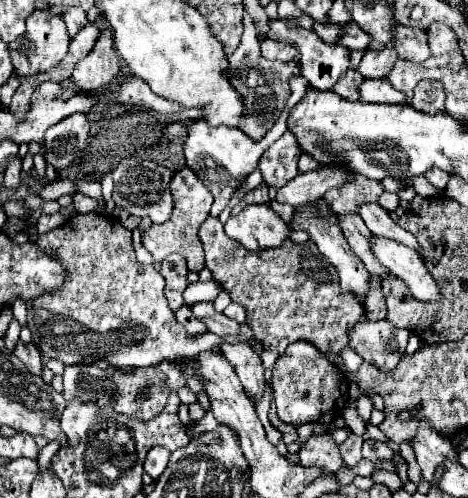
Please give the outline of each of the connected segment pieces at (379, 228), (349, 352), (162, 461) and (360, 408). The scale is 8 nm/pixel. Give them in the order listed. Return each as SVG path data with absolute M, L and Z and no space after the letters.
M364 204L364 206L360 206L360 216L364 218L368 230L374 236L382 236L382 238L394 240L398 244L410 246L412 250L420 252L420 244L418 244L416 236L412 236L412 232L408 232L408 230L400 228L398 224L394 224L390 214L380 204Z
M346 348L344 352L340 352L340 356L342 356L342 360L344 360L344 364L346 364L346 368L348 368L350 372L354 372L356 368L360 368L360 364L364 362L362 356L358 356L352 348Z
M152 448L144 460L144 472L156 480L164 472L168 458L170 458L170 452L166 448Z
M362 394L362 396L356 400L356 412L358 412L358 416L360 416L364 422L368 422L368 420L370 420L372 402L370 402L370 398L368 398L366 394Z

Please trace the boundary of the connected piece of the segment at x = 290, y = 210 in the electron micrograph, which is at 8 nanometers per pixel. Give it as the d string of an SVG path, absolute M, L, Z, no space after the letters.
M270 202L270 206L272 206L272 210L288 224L288 228L292 230L292 220L294 220L294 216L296 216L296 208L294 206L290 206L290 204L280 204L280 202Z

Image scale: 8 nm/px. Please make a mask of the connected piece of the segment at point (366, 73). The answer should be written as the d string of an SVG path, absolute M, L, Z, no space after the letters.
M386 46L384 50L366 50L358 70L364 78L388 78L396 60L398 56L392 52L392 46Z

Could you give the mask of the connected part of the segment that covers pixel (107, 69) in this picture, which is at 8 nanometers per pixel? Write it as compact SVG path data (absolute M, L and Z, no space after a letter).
M102 30L92 52L76 64L72 72L72 82L80 90L98 90L114 82L118 74L120 56L114 46L114 36L110 30Z

